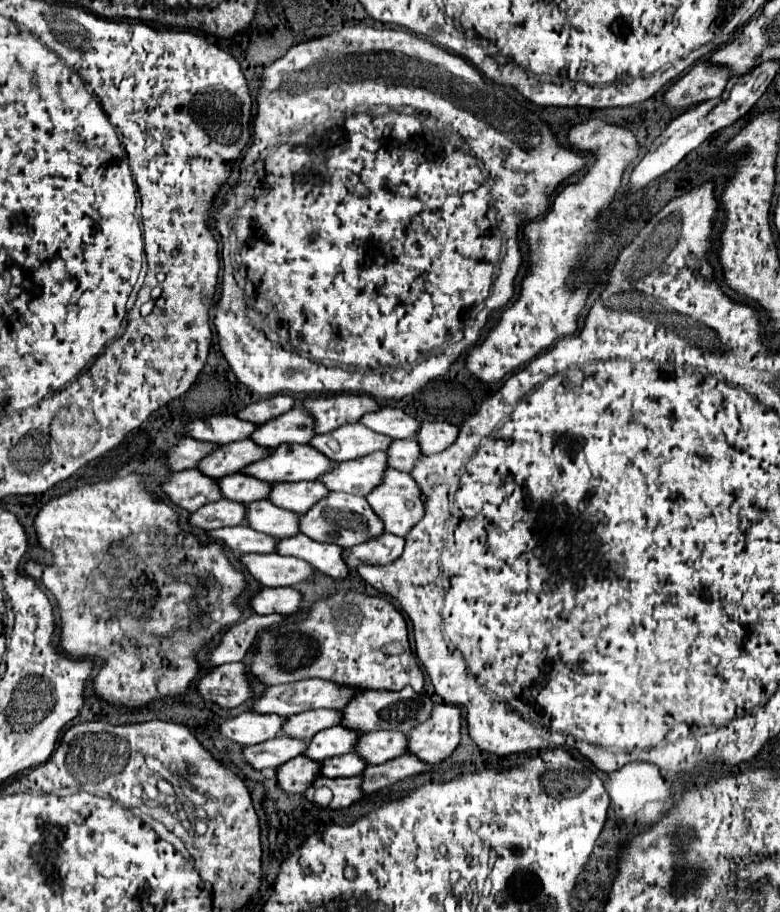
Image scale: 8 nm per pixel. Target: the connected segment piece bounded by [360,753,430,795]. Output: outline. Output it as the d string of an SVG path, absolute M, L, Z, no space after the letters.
M400 755L398 759L390 759L382 765L368 765L362 773L362 793L374 793L378 789L384 789L388 785L394 785L396 781L402 781L410 775L422 773L430 769L430 765L420 763L414 755Z

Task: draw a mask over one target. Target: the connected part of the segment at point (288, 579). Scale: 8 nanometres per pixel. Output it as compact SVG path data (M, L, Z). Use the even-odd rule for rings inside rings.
M240 555L238 561L264 587L292 587L312 575L312 567L302 559L268 555Z

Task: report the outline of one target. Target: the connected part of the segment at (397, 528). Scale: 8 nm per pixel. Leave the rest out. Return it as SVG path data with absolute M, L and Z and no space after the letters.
M386 469L378 487L366 497L372 511L382 519L384 531L404 537L424 515L424 501L410 473Z

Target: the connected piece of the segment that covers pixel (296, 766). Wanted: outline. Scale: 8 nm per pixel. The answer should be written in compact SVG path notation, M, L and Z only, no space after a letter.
M302 755L286 761L282 767L278 767L278 787L284 793L304 793L306 787L318 777L318 761L304 759Z

